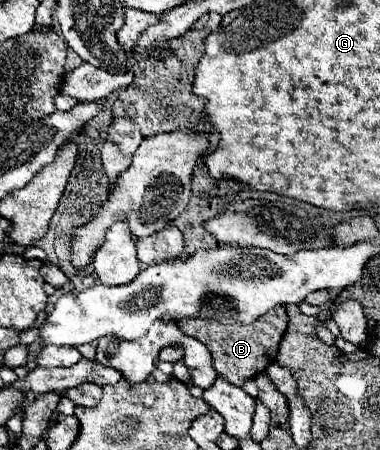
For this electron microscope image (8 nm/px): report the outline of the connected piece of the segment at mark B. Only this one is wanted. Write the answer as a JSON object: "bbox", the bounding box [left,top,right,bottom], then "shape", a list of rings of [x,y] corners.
{"bbox":[177,306,287,388],"shape":[[[277,306],[277,308],[269,310],[265,316],[261,316],[257,322],[253,322],[249,326],[235,324],[233,320],[229,320],[229,316],[219,316],[219,320],[183,318],[181,322],[177,322],[177,326],[181,328],[181,332],[185,336],[195,338],[195,340],[203,342],[209,348],[209,352],[213,356],[215,370],[219,372],[221,378],[225,378],[233,386],[243,388],[245,380],[255,378],[269,364],[275,362],[279,340],[281,340],[285,328],[287,328],[287,312],[285,312],[283,306]]]}

